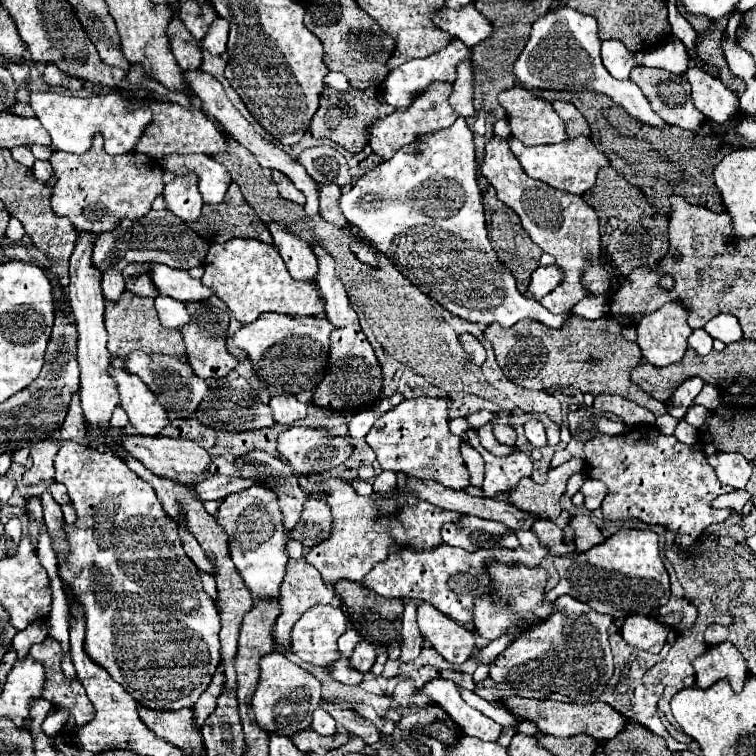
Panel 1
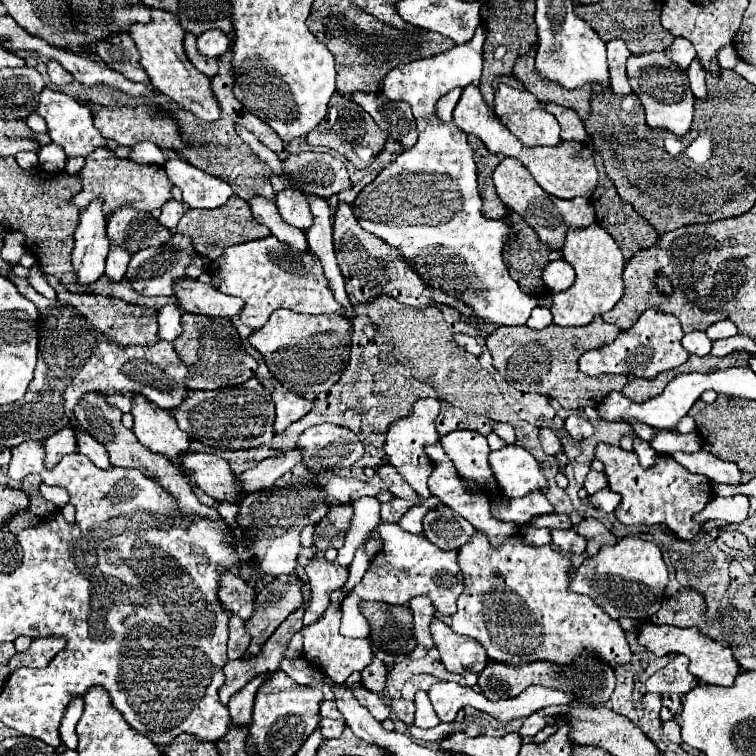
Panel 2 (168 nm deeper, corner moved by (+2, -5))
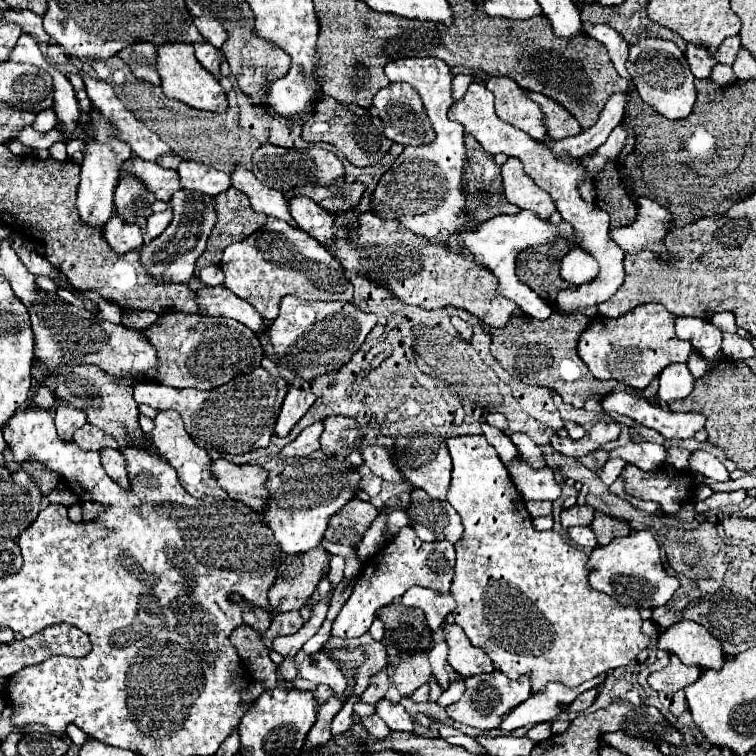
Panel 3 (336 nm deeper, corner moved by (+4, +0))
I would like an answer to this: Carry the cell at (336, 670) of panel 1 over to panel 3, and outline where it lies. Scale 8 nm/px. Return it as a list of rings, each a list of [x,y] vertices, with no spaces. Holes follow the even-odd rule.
[[[379,700],[375,704],[377,708],[377,716],[381,720],[385,720],[385,724],[391,728],[391,730],[407,730],[407,732],[413,732],[413,718],[405,712],[405,708],[401,704],[393,704],[389,700]]]

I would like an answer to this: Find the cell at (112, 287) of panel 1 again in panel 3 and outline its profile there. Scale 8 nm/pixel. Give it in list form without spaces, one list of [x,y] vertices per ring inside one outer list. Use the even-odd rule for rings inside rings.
[[[117,214],[105,224],[105,240],[119,256],[129,250],[139,250],[143,246],[143,232],[139,226],[123,222]]]

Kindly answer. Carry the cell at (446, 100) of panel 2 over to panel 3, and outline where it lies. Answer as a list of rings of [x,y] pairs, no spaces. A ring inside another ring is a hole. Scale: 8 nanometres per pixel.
[[[459,74],[459,76],[453,78],[451,94],[453,94],[453,100],[455,102],[459,102],[465,96],[465,92],[467,92],[467,88],[469,88],[471,82],[473,82],[473,76],[465,76],[465,74]]]

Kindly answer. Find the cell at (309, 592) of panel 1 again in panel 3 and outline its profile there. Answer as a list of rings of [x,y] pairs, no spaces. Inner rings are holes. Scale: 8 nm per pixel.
[[[275,614],[269,630],[263,634],[263,644],[271,648],[271,642],[275,636],[287,636],[295,634],[303,626],[301,614]]]

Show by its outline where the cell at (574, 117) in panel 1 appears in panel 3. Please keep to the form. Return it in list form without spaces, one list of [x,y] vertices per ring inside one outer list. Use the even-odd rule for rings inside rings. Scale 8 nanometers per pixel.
[[[527,92],[531,100],[539,102],[545,114],[545,126],[547,126],[547,134],[553,140],[563,140],[569,136],[577,136],[581,132],[581,126],[577,124],[577,118],[563,108],[561,104],[553,102],[553,98],[545,96],[545,94],[537,94],[537,92]]]

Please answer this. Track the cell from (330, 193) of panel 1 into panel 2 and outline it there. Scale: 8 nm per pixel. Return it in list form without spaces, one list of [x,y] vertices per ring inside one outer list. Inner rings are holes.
[[[347,203],[337,205],[335,225],[333,225],[333,245],[335,245],[337,263],[341,267],[345,283],[351,287],[351,293],[357,303],[369,303],[381,295],[389,295],[395,301],[399,301],[403,305],[411,305],[421,311],[433,303],[443,303],[443,305],[457,309],[465,317],[475,315],[475,311],[469,305],[465,305],[465,301],[461,301],[457,297],[449,297],[443,289],[431,287],[423,277],[419,277],[419,273],[415,273],[415,269],[401,257],[399,249],[387,245],[377,235],[361,229]]]

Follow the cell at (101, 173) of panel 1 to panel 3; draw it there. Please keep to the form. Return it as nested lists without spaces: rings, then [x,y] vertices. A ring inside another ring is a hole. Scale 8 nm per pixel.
[[[131,156],[121,164],[121,176],[135,176],[143,186],[155,194],[157,200],[169,202],[171,196],[181,190],[179,174],[175,170],[165,170],[157,162],[145,162],[137,156]]]

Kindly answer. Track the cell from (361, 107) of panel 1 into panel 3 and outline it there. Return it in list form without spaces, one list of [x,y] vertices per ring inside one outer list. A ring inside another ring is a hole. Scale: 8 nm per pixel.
[[[321,96],[315,102],[315,116],[311,116],[303,124],[303,140],[305,142],[329,142],[339,152],[345,154],[345,158],[359,168],[377,164],[387,150],[391,148],[391,140],[383,136],[383,126],[377,116],[373,116],[367,108],[361,108],[357,104],[341,104],[333,100],[331,96]]]

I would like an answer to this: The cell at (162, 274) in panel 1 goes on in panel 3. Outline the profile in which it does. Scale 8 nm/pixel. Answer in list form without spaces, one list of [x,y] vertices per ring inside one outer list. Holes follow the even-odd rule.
[[[203,286],[195,292],[195,300],[199,306],[199,312],[205,316],[223,316],[223,318],[233,318],[253,332],[261,332],[263,328],[263,318],[259,312],[247,302],[229,292],[225,286]]]

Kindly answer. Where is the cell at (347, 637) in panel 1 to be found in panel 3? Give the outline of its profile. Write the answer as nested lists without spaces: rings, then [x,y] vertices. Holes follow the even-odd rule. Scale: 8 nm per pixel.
[[[351,695],[345,706],[341,708],[341,712],[337,712],[337,716],[331,722],[331,734],[333,736],[341,736],[351,728],[351,724],[353,724],[353,705],[359,700],[359,696]]]

